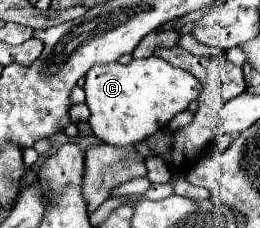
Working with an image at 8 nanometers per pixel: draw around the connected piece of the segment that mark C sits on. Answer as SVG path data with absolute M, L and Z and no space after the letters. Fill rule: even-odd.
M147 57L133 59L129 65L97 65L89 69L83 89L87 93L85 103L91 109L89 125L95 137L109 145L125 147L135 145L137 141L143 141L163 129L177 113L185 111L187 105L197 99L201 85L191 73L177 69L159 57Z

